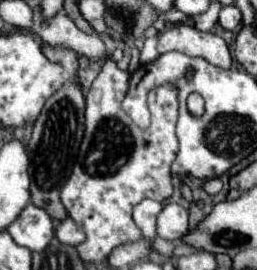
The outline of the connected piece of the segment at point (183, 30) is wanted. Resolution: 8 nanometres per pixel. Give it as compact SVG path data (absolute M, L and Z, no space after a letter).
M174 25L172 29L166 29L158 39L158 53L168 51L180 51L188 57L202 57L208 63L228 69L232 65L230 49L224 43L222 37L214 33L198 31L190 25Z

